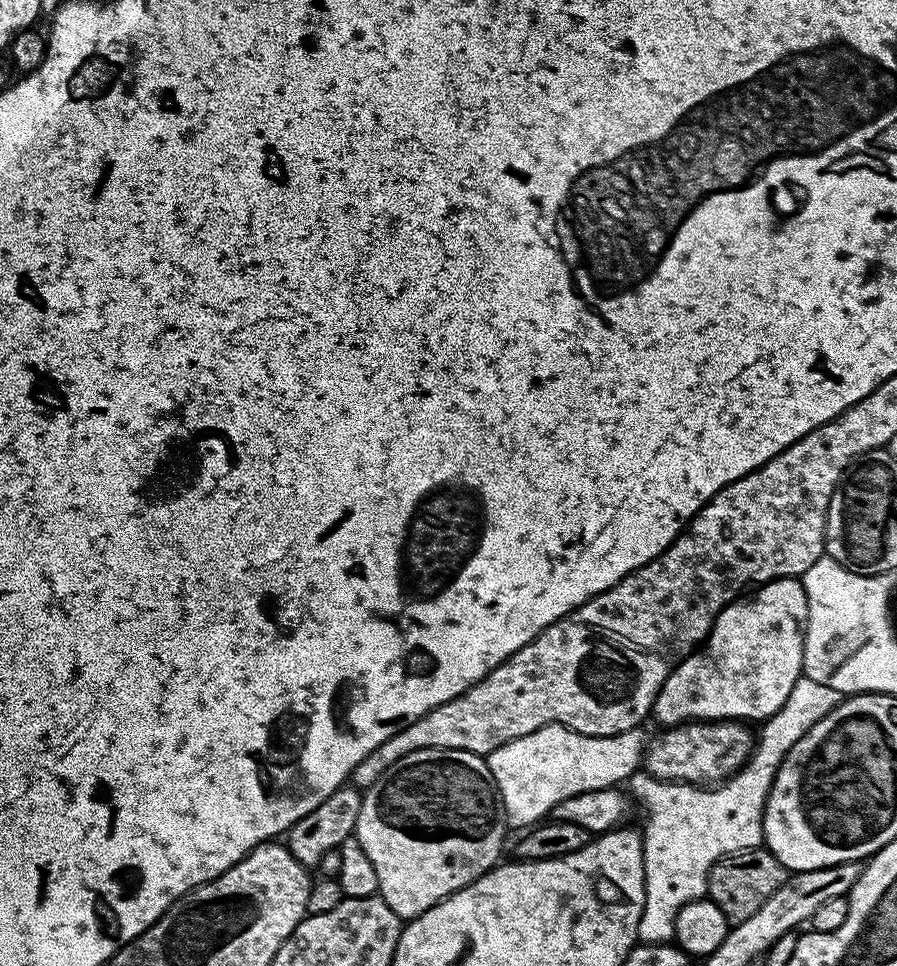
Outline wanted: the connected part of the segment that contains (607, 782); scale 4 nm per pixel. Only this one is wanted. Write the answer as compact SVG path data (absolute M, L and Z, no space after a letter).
M547 724L545 728L539 728L522 738L514 738L498 746L498 750L488 753L486 759L504 803L507 827L531 829L541 823L551 813L552 808L558 806L558 802L566 802L566 798L574 798L574 794L586 794L586 790L602 790L623 785L628 777L637 772L644 759L646 739L644 740L642 733L640 728L632 728L629 732L613 736L587 736L570 730L564 724Z

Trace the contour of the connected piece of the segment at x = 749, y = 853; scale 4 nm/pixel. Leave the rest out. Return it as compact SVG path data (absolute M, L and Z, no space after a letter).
M767 847L731 852L709 870L706 896L714 902L714 906L718 906L718 910L722 910L722 914L726 914L729 925L741 924L772 897L778 886L788 881L789 875L788 869L774 858Z

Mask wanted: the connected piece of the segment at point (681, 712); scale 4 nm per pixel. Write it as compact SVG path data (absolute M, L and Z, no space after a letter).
M784 576L769 584L759 585L751 594L741 595L718 614L708 631L708 638L692 655L673 667L672 673L660 688L651 715L660 726L675 726L689 722L763 722L790 698L794 682L798 682L804 670L804 630L808 622L808 599L799 579Z

